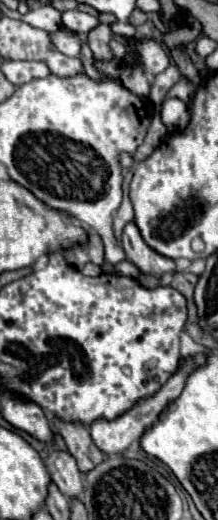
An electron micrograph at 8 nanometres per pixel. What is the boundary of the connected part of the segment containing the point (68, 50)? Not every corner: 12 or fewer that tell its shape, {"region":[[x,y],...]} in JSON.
{"region":[[67,27],[51,33],[57,51],[79,57],[85,33]]}

